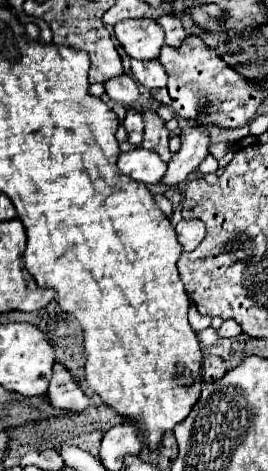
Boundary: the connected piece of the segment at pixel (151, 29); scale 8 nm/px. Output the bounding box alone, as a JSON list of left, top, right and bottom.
[114,18,164,60]

